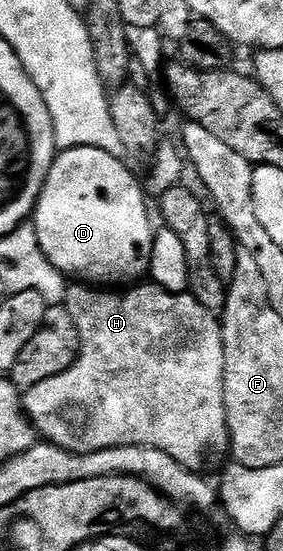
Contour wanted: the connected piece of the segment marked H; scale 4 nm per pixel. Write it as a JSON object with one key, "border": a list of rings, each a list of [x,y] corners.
{"border":[[[150,281],[140,282],[130,289],[96,289],[91,285],[71,285],[67,289],[65,300],[67,312],[79,327],[79,357],[65,373],[49,377],[41,381],[41,385],[26,388],[23,395],[23,409],[27,418],[35,426],[36,432],[46,442],[72,451],[78,455],[97,453],[105,449],[117,449],[137,445],[161,449],[161,453],[169,453],[173,461],[185,465],[191,471],[199,471],[206,459],[214,455],[227,455],[231,446],[231,434],[227,432],[227,414],[225,413],[225,345],[223,344],[223,325],[216,312],[205,309],[189,293],[170,295],[165,289],[156,287]]]}

